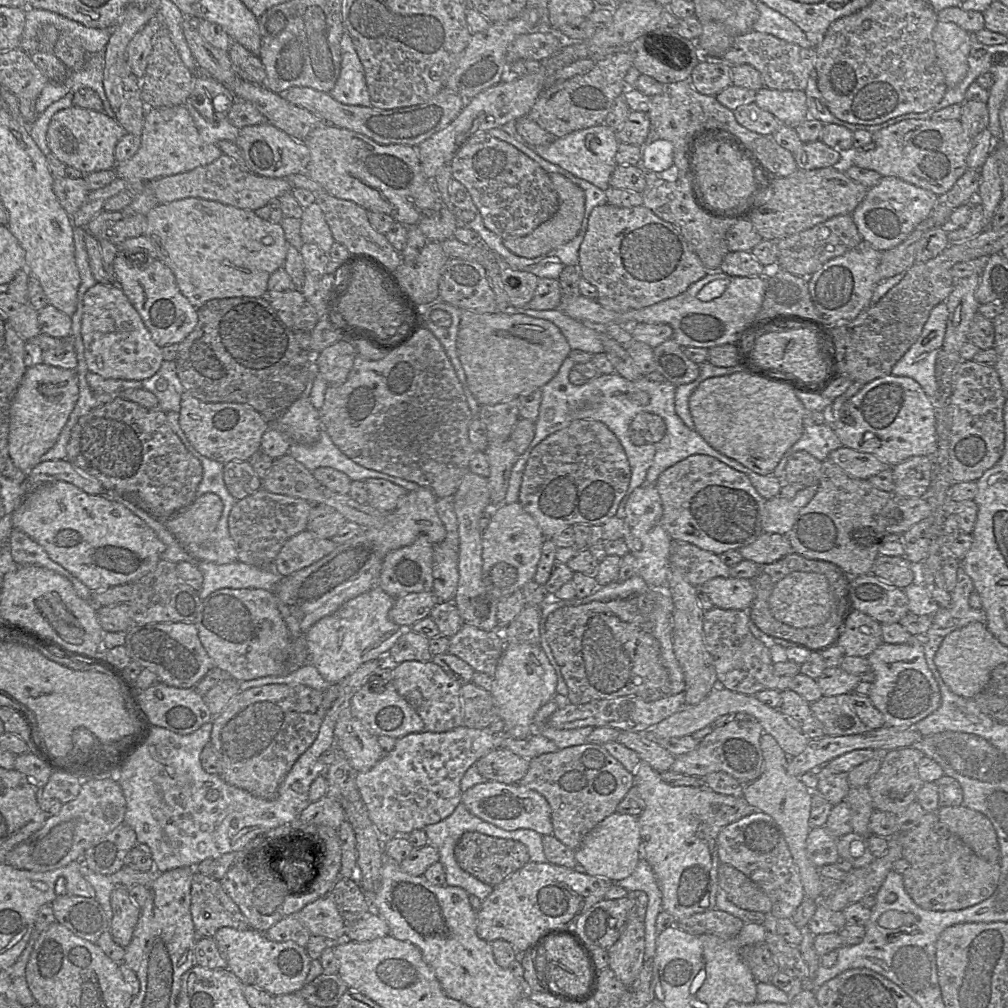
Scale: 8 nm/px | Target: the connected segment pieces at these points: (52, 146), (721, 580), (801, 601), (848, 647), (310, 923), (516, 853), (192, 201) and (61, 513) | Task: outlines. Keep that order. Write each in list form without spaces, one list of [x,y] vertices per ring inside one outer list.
[[[71,106],[53,115],[48,125],[46,140],[51,154],[66,166],[85,175],[110,170],[116,166],[115,147],[125,134],[118,121],[105,112]]]
[[[715,577],[706,581],[703,587],[714,607],[748,611],[755,598],[751,579]]]
[[[791,572],[774,586],[769,598],[772,615],[795,628],[813,627],[824,623],[833,607],[833,593],[827,578],[814,572]]]
[[[854,610],[846,619],[845,623],[838,630],[833,644],[839,645],[845,655],[867,657],[882,643],[881,624],[869,615]]]
[[[329,896],[321,897],[302,908],[298,916],[313,936],[322,936],[329,942],[345,939],[345,921]]]
[[[478,832],[464,833],[454,848],[454,856],[462,870],[491,887],[497,886],[530,862],[528,849],[521,842],[496,838]]]
[[[184,198],[170,203],[158,204],[146,215],[144,235],[151,241],[155,248],[155,258],[164,263],[172,271],[179,290],[196,309],[212,299],[266,296],[268,292],[268,280],[274,271],[283,268],[288,251],[288,242],[281,224],[264,220],[252,210],[240,209],[201,198]]]
[[[54,481],[32,488],[14,511],[12,527],[41,545],[54,562],[64,567],[92,592],[139,581],[156,567],[166,548],[142,519],[120,502],[109,499],[107,493],[91,495],[65,481]]]

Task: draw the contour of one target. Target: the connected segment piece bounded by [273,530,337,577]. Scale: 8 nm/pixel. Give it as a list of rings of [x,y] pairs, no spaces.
[[[304,530],[285,542],[273,562],[273,568],[281,577],[289,576],[316,563],[336,546],[332,539],[320,538]]]

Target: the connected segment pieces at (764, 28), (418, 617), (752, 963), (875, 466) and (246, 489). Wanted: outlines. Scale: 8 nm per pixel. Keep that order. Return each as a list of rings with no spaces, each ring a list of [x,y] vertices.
[[[756,1],[756,7],[758,19],[753,25],[754,31],[773,35],[803,48],[813,48],[805,33],[785,15],[761,1]]]
[[[433,591],[409,593],[395,598],[389,611],[389,619],[403,627],[411,627],[428,617],[432,608],[439,602]]]
[[[765,941],[743,946],[740,949],[740,956],[757,982],[769,983],[779,971],[774,956]]]
[[[846,446],[830,452],[828,459],[841,467],[849,476],[863,480],[893,467],[873,454],[859,452]]]
[[[231,461],[224,464],[223,478],[227,490],[237,501],[262,489],[262,480],[249,461]]]

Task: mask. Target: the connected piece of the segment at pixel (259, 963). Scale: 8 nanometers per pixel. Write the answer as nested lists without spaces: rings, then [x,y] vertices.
[[[232,927],[218,929],[213,939],[227,962],[227,968],[244,985],[254,986],[275,997],[298,993],[306,984],[312,959],[305,948],[293,941],[274,942],[265,933],[253,928],[237,930]]]

